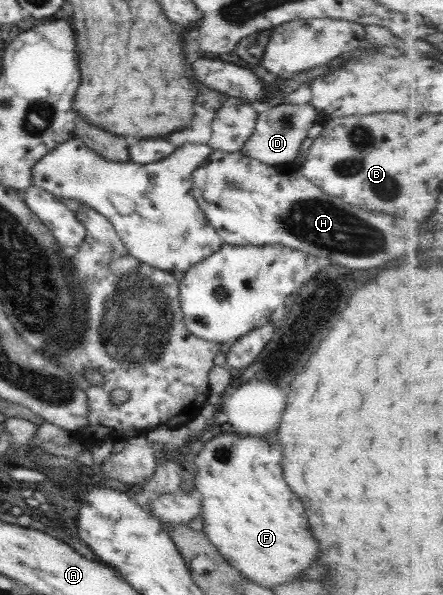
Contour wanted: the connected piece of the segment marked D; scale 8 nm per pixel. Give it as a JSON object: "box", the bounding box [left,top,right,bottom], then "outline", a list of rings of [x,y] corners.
{"box":[240,103,318,166],"outline":[[[309,103],[275,105],[269,111],[258,113],[253,133],[247,138],[240,152],[271,166],[293,165],[303,140],[307,137],[311,127],[315,125],[315,121],[318,121],[318,113]]]}

